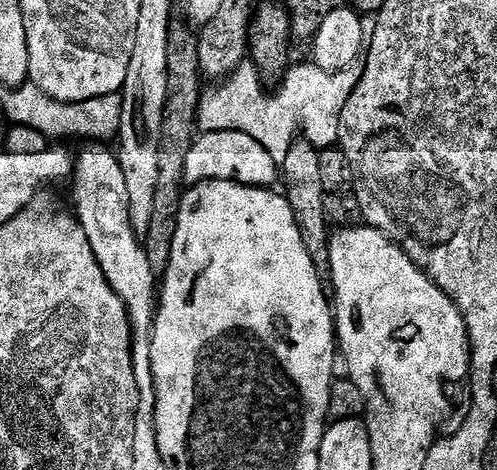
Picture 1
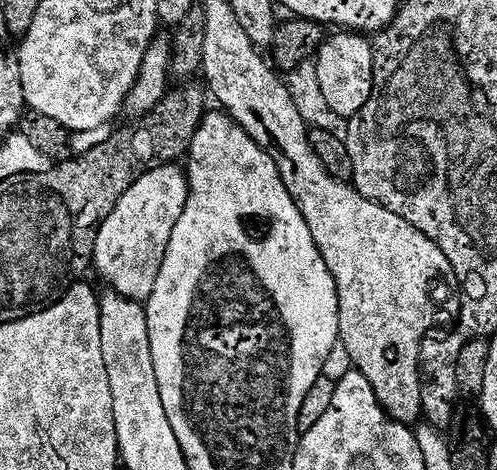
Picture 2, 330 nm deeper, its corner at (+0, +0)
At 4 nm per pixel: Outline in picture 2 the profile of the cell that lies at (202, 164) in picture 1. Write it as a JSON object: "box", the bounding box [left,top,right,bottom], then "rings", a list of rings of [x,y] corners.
{"box":[92,163,188,302],"rings":[[[175,163],[164,164],[149,172],[141,174],[132,182],[130,190],[122,194],[118,206],[102,222],[102,226],[96,231],[96,245],[92,262],[94,272],[108,283],[111,291],[125,296],[127,300],[147,302],[154,290],[154,282],[158,282],[158,274],[162,270],[162,262],[166,258],[166,246],[170,246],[170,234],[174,226],[178,226],[178,218],[182,218],[182,210],[186,210],[186,198],[188,197],[188,178],[183,167]]]}

